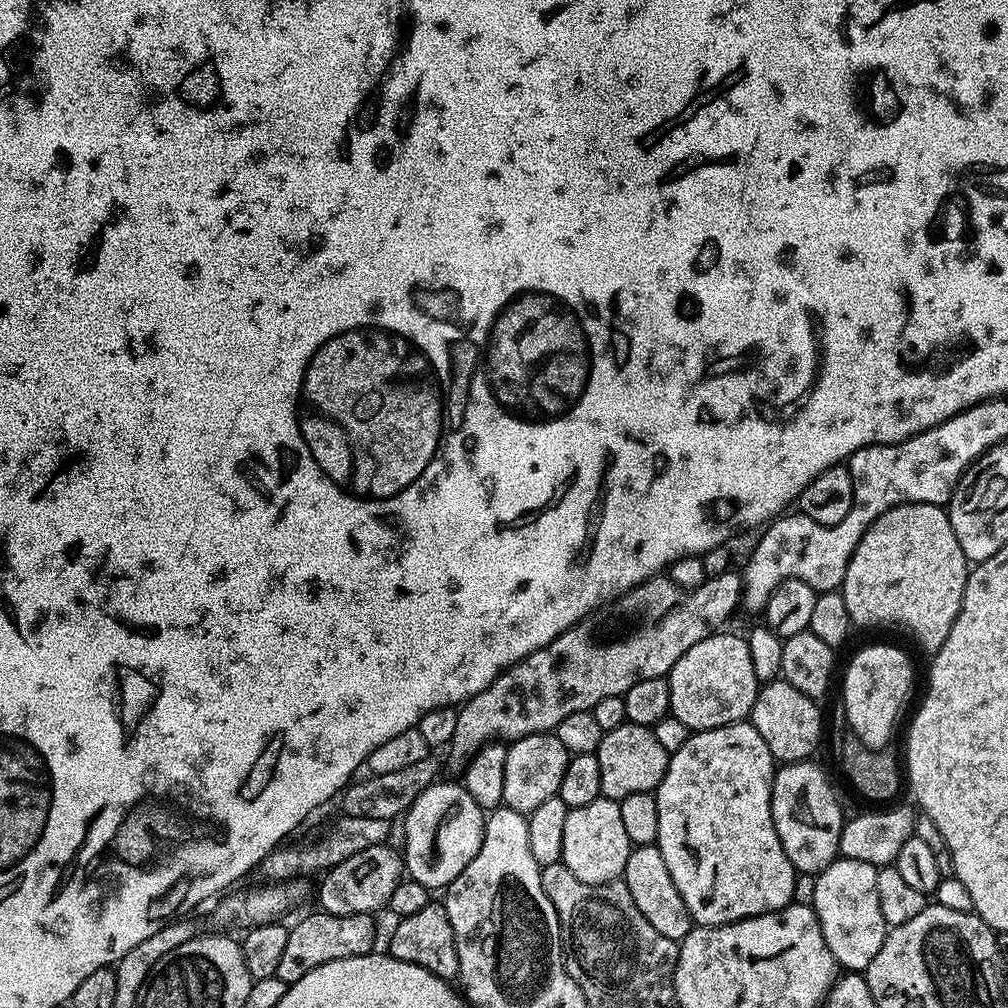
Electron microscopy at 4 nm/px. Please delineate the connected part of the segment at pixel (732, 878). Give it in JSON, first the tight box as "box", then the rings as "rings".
{"box":[654,722,796,926],"rings":[[[750,722],[727,724],[714,730],[706,730],[689,735],[686,746],[682,750],[671,753],[668,769],[662,782],[654,793],[658,802],[658,834],[656,847],[659,848],[662,858],[666,858],[666,870],[670,870],[670,878],[674,878],[674,886],[678,886],[678,894],[682,894],[682,902],[686,902],[686,910],[693,921],[700,926],[713,924],[733,924],[736,920],[745,920],[751,916],[761,916],[767,912],[776,912],[780,908],[793,903],[796,892],[796,867],[786,858],[786,850],[782,850],[782,842],[778,842],[778,834],[774,830],[772,817],[772,777],[774,775],[774,761],[770,754],[770,746],[762,742],[762,734]]]}

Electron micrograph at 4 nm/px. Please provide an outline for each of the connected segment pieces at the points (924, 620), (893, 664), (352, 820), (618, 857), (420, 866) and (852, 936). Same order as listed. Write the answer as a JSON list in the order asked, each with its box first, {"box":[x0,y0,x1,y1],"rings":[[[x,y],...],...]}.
[{"box":[842,504,970,654],"rings":[[[898,504],[896,507],[883,512],[869,528],[865,528],[862,538],[854,550],[854,554],[848,559],[842,585],[846,610],[850,610],[850,618],[852,619],[853,625],[860,627],[861,624],[864,628],[905,628],[928,651],[928,654],[934,654],[940,649],[942,642],[946,642],[946,638],[950,634],[950,626],[954,626],[954,622],[958,618],[969,571],[970,561],[962,554],[962,546],[958,546],[958,538],[954,538],[954,526],[950,526],[948,513],[941,505]]]},{"box":[844,644,912,750],"rings":[[[872,644],[864,648],[848,664],[844,672],[844,716],[848,719],[851,735],[857,736],[867,748],[881,750],[889,747],[896,732],[896,719],[904,708],[904,699],[912,688],[912,664],[900,648],[892,644]]]},{"box":[258,814,390,882],"rings":[[[345,814],[338,816],[333,824],[326,825],[321,832],[314,833],[309,840],[304,840],[301,844],[288,842],[283,846],[276,847],[258,865],[258,872],[261,872],[268,882],[296,882],[301,879],[299,876],[312,876],[315,872],[323,874],[328,869],[346,862],[346,858],[354,858],[354,854],[375,844],[383,844],[389,839],[387,837],[388,828],[390,828],[389,821],[382,818],[352,817]]]},{"box":[562,798,633,884],"rings":[[[601,798],[586,806],[568,809],[566,830],[562,834],[562,862],[572,871],[574,878],[582,878],[582,882],[590,882],[591,884],[605,884],[611,880],[621,879],[633,847],[630,838],[626,838],[622,810],[617,801]]]},{"box":[402,782,485,890],"rings":[[[433,782],[428,788],[422,789],[403,817],[402,860],[407,875],[425,884],[429,890],[447,888],[466,866],[470,866],[474,854],[478,854],[484,841],[485,819],[485,809],[480,808],[474,798],[470,798],[463,783]]]},{"box":[810,858,886,974],"rings":[[[838,858],[826,871],[815,877],[816,885],[812,888],[810,903],[816,909],[816,917],[822,926],[822,934],[826,938],[826,946],[836,959],[837,965],[852,974],[860,974],[868,969],[870,962],[874,962],[874,954],[882,950],[882,942],[886,935],[882,906],[878,906],[877,871],[877,865],[870,862]]]}]

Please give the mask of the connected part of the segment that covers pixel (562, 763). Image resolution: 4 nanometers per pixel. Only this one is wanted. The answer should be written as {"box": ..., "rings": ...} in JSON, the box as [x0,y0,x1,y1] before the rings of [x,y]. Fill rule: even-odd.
{"box":[502,732,572,814],"rings":[[[554,732],[523,736],[513,741],[507,749],[502,798],[505,807],[527,814],[546,802],[547,798],[559,793],[562,776],[572,756]]]}

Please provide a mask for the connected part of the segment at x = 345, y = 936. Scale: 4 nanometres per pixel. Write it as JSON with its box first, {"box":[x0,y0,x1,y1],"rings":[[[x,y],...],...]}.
{"box":[276,910,375,985],"rings":[[[315,910],[304,916],[295,925],[289,927],[286,947],[276,976],[288,985],[298,982],[298,978],[306,978],[310,970],[318,970],[318,966],[326,966],[326,962],[334,962],[342,958],[366,956],[372,952],[374,944],[375,919],[369,913],[339,916],[323,910]]]}

